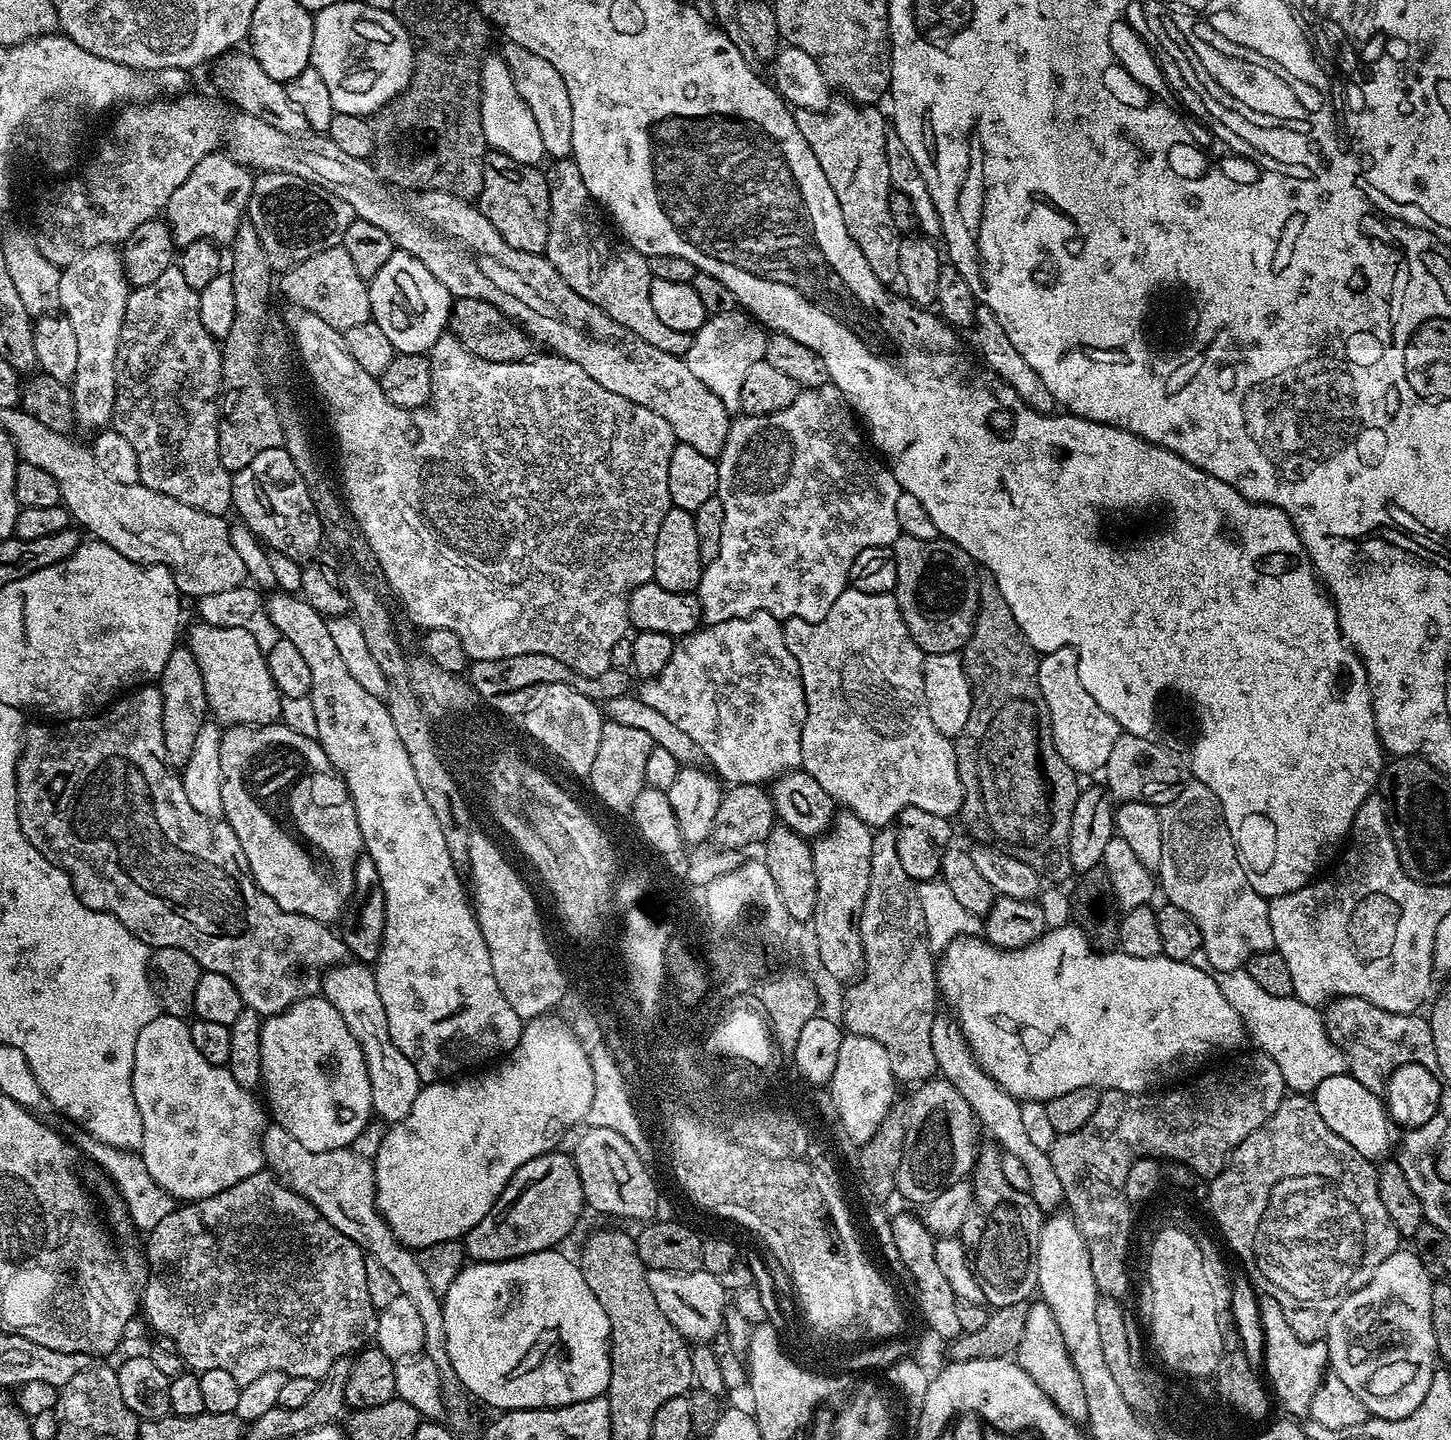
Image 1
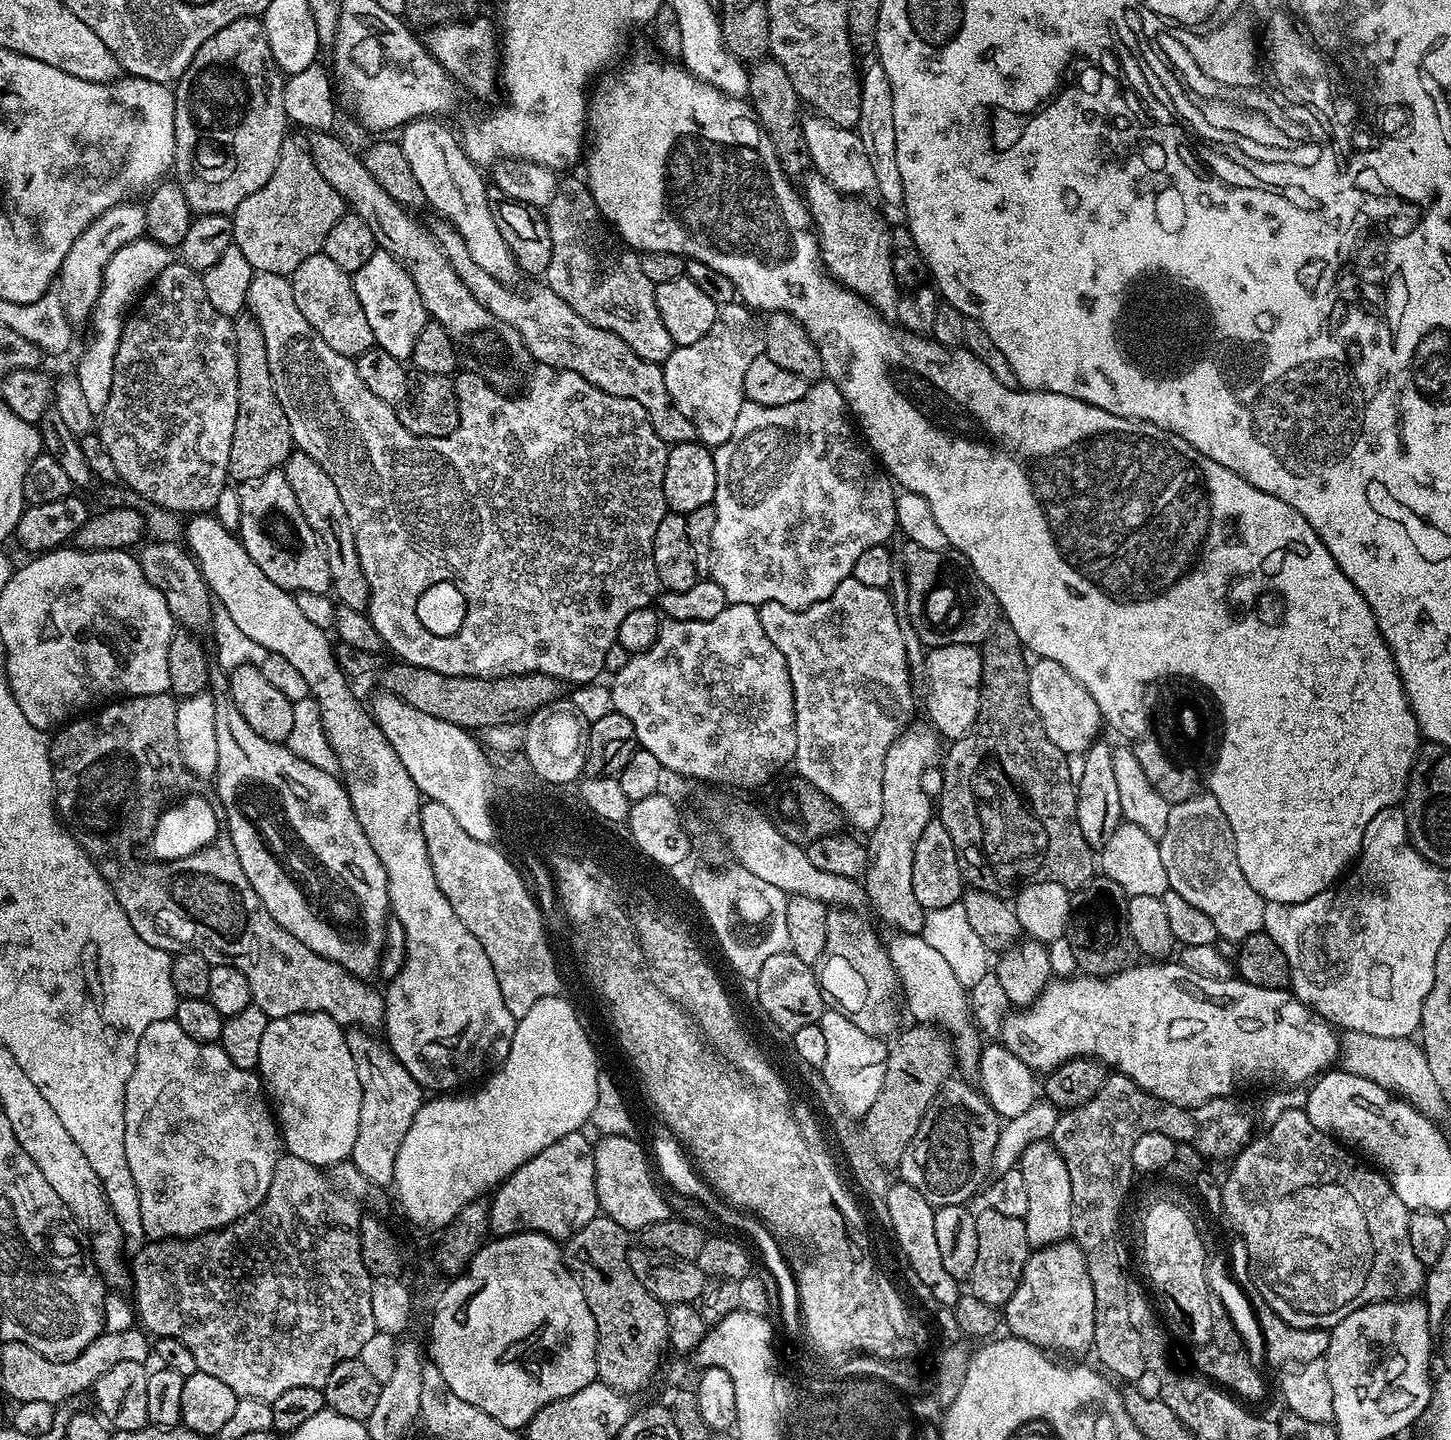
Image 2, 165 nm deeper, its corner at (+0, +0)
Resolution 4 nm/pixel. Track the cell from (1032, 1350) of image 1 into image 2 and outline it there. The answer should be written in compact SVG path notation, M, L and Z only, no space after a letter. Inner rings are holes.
M1075 1239L1059 1240L1057 1244L1048 1244L1045 1248L1035 1249L1029 1255L1024 1267L1024 1274L1014 1294L1002 1305L1002 1320L1007 1331L1019 1340L1030 1342L1034 1346L1056 1352L1084 1352L1097 1339L1098 1334L1094 1330L1094 1318L1096 1317L1096 1288L1088 1273L1088 1263L1084 1257L1084 1251L1080 1249Z

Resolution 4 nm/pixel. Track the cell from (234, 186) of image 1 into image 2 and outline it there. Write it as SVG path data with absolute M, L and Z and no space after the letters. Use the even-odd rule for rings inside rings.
M247 16L230 22L230 26L222 26L214 38L206 38L202 46L198 46L198 54L186 66L186 70L180 75L174 84L176 105L174 106L174 142L176 143L176 163L174 165L174 179L182 186L182 194L186 194L186 202L190 202L193 213L196 214L222 214L227 216L236 211L238 205L254 190L262 190L266 182L270 182L270 174L274 174L274 166L278 166L278 154L282 150L282 142L289 135L290 121L284 109L284 81L279 68L276 67L274 58L270 54L270 44L266 42L266 30L263 23L257 17Z

